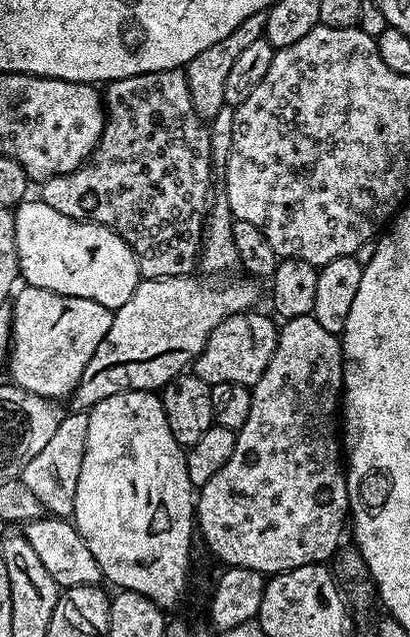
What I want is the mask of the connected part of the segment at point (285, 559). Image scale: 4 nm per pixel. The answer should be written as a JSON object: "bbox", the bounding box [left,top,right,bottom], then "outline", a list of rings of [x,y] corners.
{"bbox":[194,314,350,576],"outline":[[[311,314],[289,318],[283,325],[279,327],[274,356],[270,356],[270,364],[266,364],[266,372],[262,372],[256,385],[251,387],[250,416],[246,416],[246,424],[242,424],[242,428],[236,431],[236,443],[230,460],[226,464],[222,464],[221,470],[211,480],[206,480],[206,484],[199,487],[198,497],[194,502],[194,518],[198,523],[198,534],[199,537],[200,534],[204,537],[209,552],[214,557],[221,558],[225,567],[254,568],[265,576],[281,574],[303,566],[327,563],[342,545],[340,533],[343,532],[344,526],[346,530],[346,519],[350,514],[348,475],[346,462],[342,457],[342,438],[338,433],[338,411],[342,406],[342,391],[344,389],[344,352],[341,339],[335,334],[326,332],[326,328],[322,328],[322,324],[318,324],[318,320],[313,318]]]}

